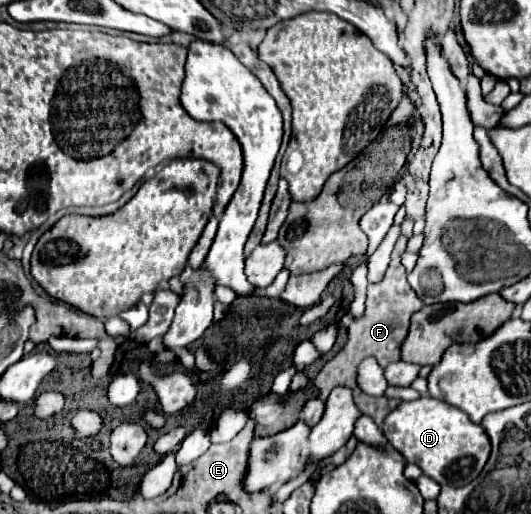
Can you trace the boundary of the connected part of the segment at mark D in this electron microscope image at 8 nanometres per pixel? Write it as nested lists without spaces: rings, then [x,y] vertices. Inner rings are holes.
[[[418,397],[414,401],[402,401],[392,413],[388,413],[388,417],[384,419],[382,425],[382,433],[388,439],[388,443],[398,449],[408,463],[414,463],[422,469],[424,475],[428,475],[430,479],[434,479],[440,485],[454,485],[454,487],[464,487],[470,481],[474,481],[480,471],[484,469],[488,457],[490,457],[490,439],[486,435],[486,431],[482,429],[482,425],[468,421],[468,415],[444,401],[438,401],[434,397]]]

